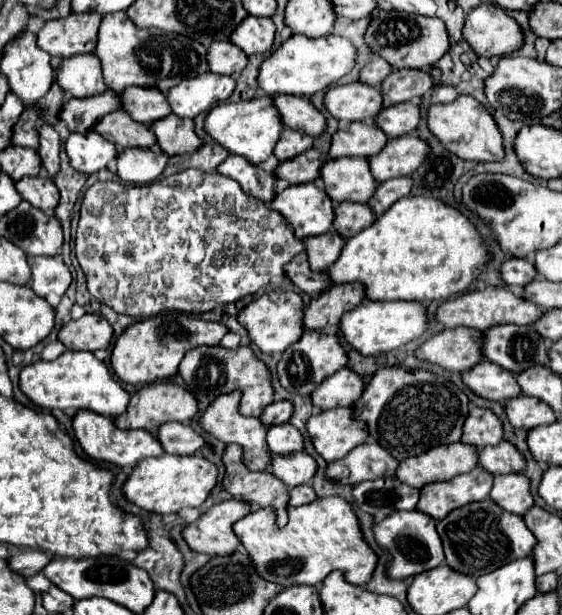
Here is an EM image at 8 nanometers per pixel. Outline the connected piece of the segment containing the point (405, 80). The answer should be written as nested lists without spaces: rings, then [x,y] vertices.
[[[418,69],[392,71],[380,83],[384,107],[404,103],[404,101],[414,101],[414,99],[422,97],[428,89],[432,89],[432,79],[428,73],[418,71]]]

